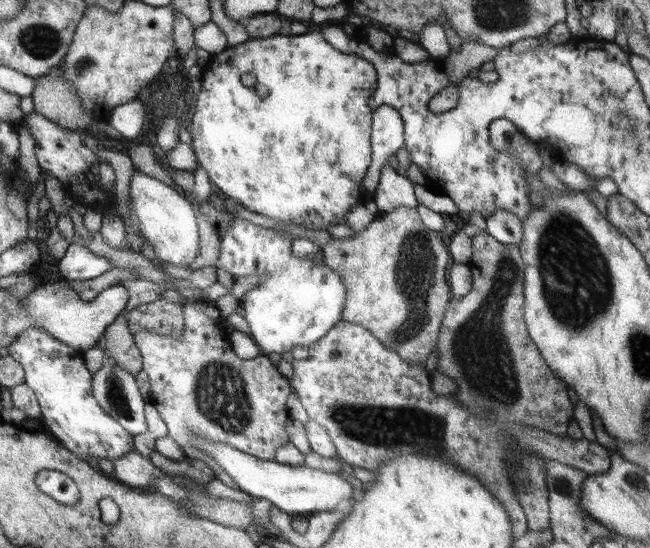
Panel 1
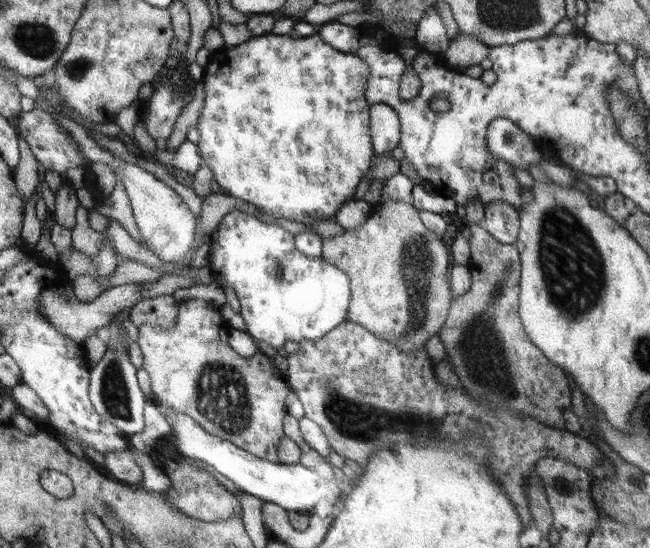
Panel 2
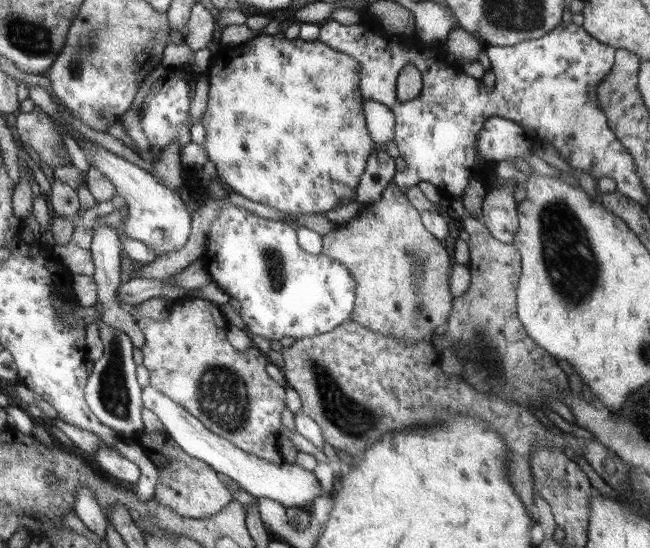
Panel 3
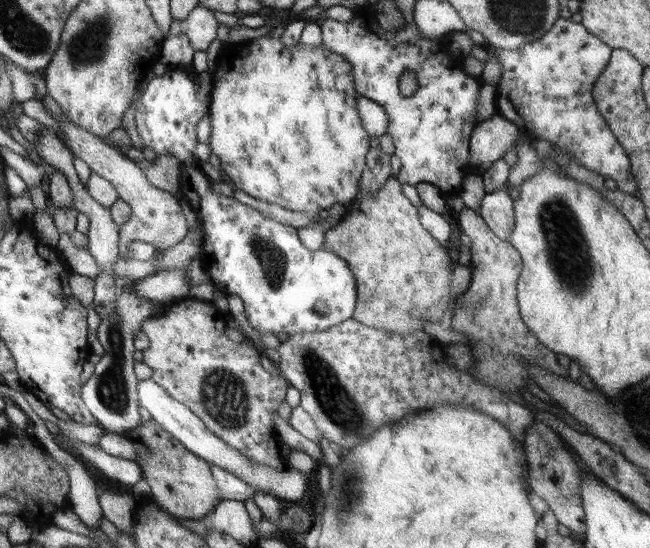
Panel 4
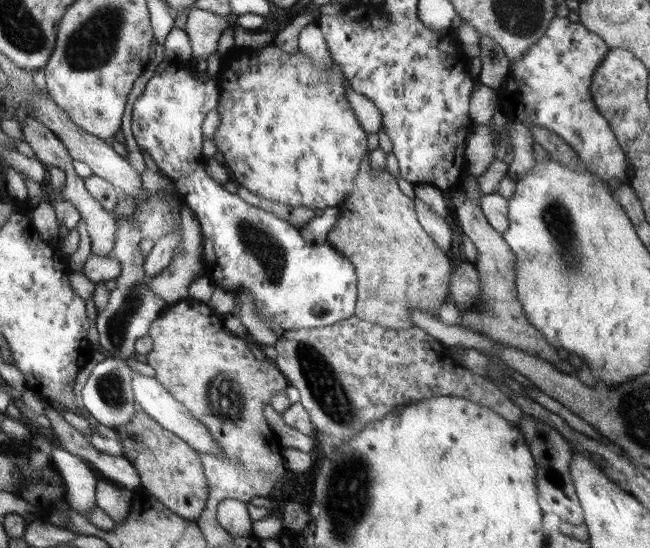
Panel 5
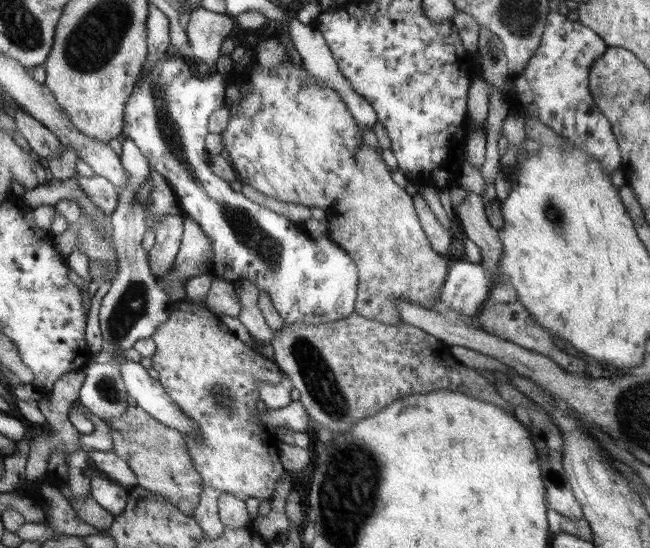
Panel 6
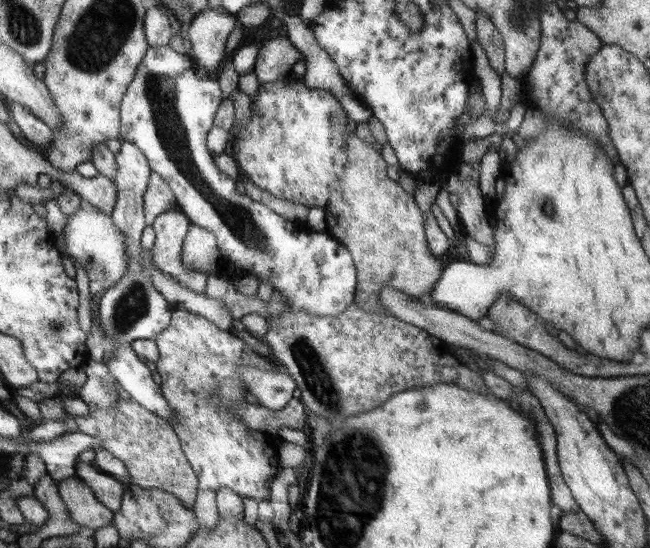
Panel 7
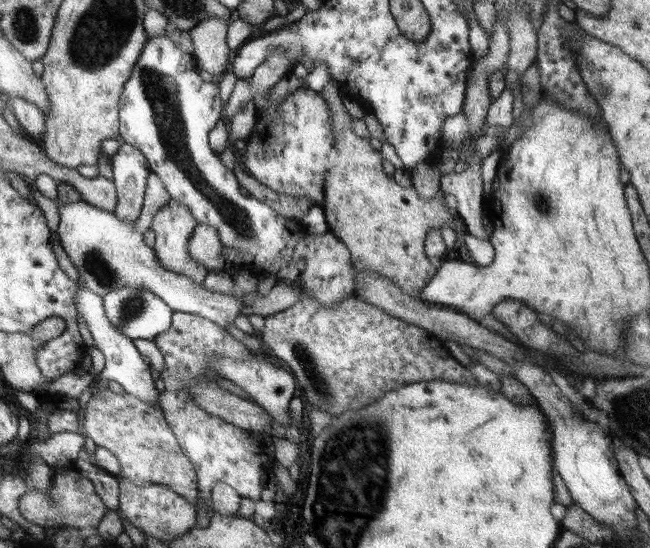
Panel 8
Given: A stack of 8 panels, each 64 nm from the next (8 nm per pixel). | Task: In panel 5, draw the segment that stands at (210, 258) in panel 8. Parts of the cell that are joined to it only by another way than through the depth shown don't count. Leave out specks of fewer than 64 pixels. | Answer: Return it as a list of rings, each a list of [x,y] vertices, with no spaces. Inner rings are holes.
[[[183,206],[179,212],[179,228],[183,232],[181,236],[181,246],[179,252],[175,254],[175,260],[157,276],[151,276],[149,280],[149,290],[159,296],[165,304],[177,304],[181,300],[187,300],[187,288],[199,274],[205,274],[205,264],[203,264],[203,236],[201,236],[201,224],[195,220],[193,212]]]

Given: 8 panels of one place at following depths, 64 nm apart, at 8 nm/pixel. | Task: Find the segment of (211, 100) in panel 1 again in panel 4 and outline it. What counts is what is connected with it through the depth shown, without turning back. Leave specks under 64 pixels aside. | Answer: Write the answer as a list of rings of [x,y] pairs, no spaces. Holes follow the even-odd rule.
[[[259,38],[249,44],[225,44],[221,46],[221,52],[217,56],[217,70],[213,72],[211,80],[213,96],[211,96],[211,106],[209,106],[209,118],[211,118],[211,136],[209,136],[209,146],[211,152],[219,158],[219,172],[225,176],[225,180],[237,190],[243,190],[245,194],[287,208],[287,210],[297,210],[297,212],[319,212],[325,210],[333,204],[349,206],[349,202],[355,200],[357,190],[359,190],[359,180],[361,172],[365,168],[365,156],[369,152],[369,140],[371,136],[361,124],[361,116],[355,106],[355,90],[353,90],[353,78],[349,72],[349,62],[345,62],[341,56],[331,54],[327,48],[307,48],[303,44],[297,44],[293,48],[287,48],[281,44],[279,38]]]

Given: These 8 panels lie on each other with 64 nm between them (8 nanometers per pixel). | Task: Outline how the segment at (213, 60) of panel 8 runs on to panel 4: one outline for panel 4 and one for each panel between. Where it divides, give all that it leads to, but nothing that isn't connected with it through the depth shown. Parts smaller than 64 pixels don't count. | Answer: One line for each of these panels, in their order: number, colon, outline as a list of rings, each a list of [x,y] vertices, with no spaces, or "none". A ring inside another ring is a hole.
4: [[[195,6],[195,10],[191,10],[191,14],[181,24],[183,24],[181,30],[189,38],[193,50],[195,52],[207,52],[207,48],[211,46],[211,42],[217,36],[215,34],[217,28],[219,28],[211,10],[207,10],[203,6]]]
5: [[[189,10],[187,24],[183,26],[185,34],[191,42],[191,62],[197,58],[209,58],[213,52],[217,52],[219,36],[225,30],[231,30],[231,24],[225,20],[225,16],[211,14],[207,10]]]
6: [[[205,8],[193,10],[189,14],[189,24],[185,26],[187,52],[193,58],[193,64],[205,64],[207,70],[215,70],[215,62],[221,56],[221,44],[225,38],[233,38],[235,30],[235,20],[227,14],[215,14]]]
7: [[[215,10],[199,14],[187,26],[187,40],[191,44],[189,52],[195,58],[195,64],[201,66],[201,70],[215,74],[221,72],[217,68],[227,54],[225,40],[233,26],[237,26],[237,18],[233,14],[221,14]]]

